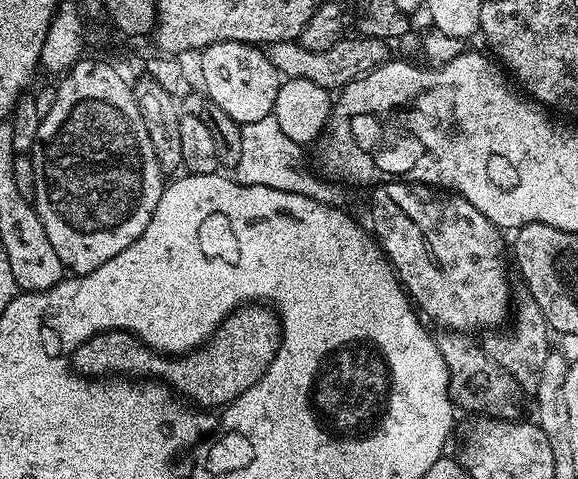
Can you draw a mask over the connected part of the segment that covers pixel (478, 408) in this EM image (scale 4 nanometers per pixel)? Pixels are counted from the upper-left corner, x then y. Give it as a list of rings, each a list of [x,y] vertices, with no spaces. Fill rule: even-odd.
[[[453,330],[440,332],[436,343],[440,354],[447,363],[449,373],[448,397],[454,408],[465,410],[470,415],[482,415],[489,418],[513,419],[517,413],[517,395],[519,389],[511,379],[509,371],[495,363],[484,348],[468,334],[457,333]]]

